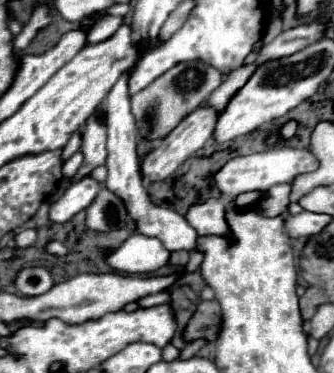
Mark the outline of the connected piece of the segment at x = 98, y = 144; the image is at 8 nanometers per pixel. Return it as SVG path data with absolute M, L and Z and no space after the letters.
M97 110L83 126L83 144L81 144L81 154L85 156L81 168L77 170L77 174L71 178L71 182L79 182L81 178L89 176L93 172L93 168L103 166L107 160L107 130L105 124L99 122L99 114L101 110Z

